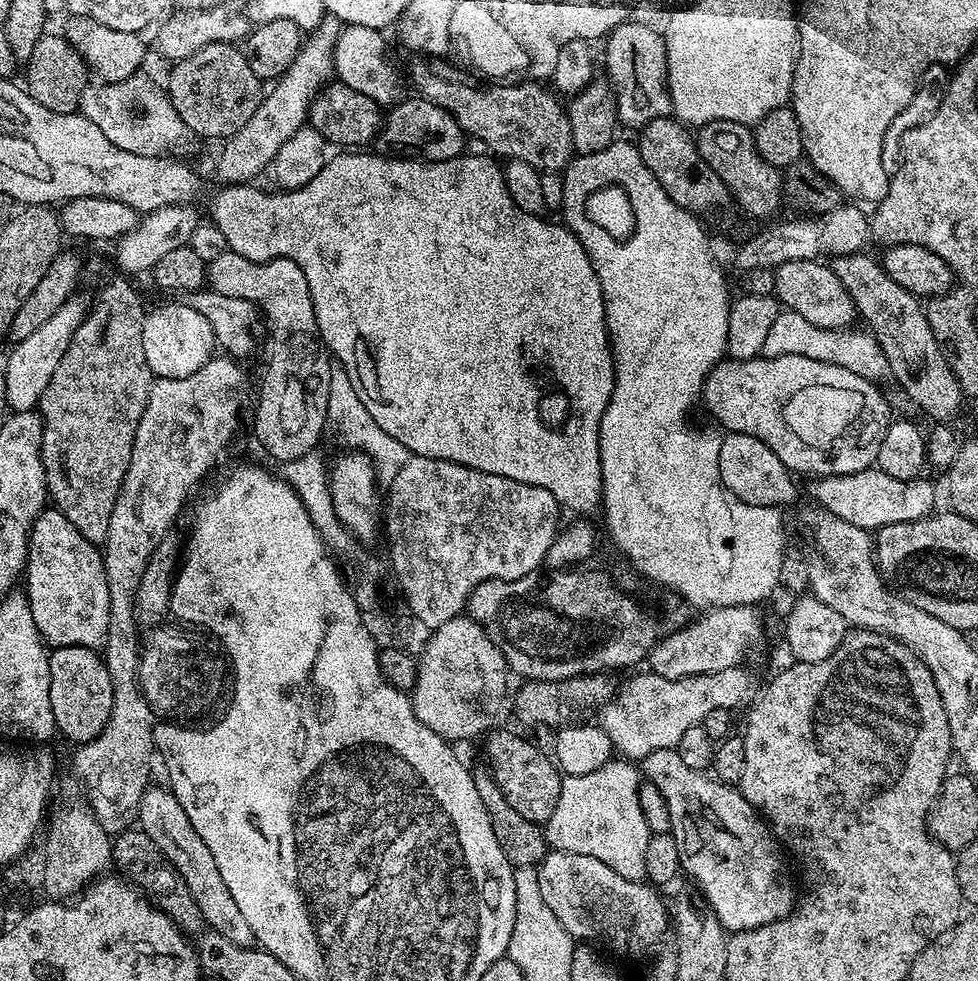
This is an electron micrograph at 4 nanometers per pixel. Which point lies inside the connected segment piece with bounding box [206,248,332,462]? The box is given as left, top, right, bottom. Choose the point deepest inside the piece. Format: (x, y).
(291, 413)

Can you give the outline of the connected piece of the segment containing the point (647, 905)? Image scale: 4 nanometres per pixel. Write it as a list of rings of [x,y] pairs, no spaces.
[[[552,850],[540,861],[536,873],[538,886],[542,889],[542,898],[546,898],[546,906],[554,910],[554,918],[558,918],[558,922],[562,922],[564,929],[577,941],[595,942],[597,945],[612,943],[620,952],[644,956],[667,932],[669,935],[670,912],[668,916],[668,908],[664,905],[663,898],[656,893],[659,891],[647,882],[614,874],[614,870],[610,870],[606,862],[598,862],[598,858],[586,858],[586,854]]]

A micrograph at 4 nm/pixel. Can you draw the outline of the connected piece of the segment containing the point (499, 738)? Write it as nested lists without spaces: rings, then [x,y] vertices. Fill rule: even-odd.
[[[499,728],[489,731],[483,741],[484,756],[488,759],[485,760],[486,766],[491,770],[494,782],[498,782],[498,790],[506,802],[510,802],[510,806],[514,806],[514,810],[518,810],[526,822],[543,826],[548,823],[550,814],[554,814],[554,806],[558,806],[562,773],[553,757],[549,753],[547,756],[538,745],[531,744],[516,732]]]

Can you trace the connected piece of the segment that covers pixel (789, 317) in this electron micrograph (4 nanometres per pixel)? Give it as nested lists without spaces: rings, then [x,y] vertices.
[[[784,310],[776,317],[774,326],[770,326],[770,334],[766,334],[763,355],[768,358],[773,356],[814,358],[818,362],[842,366],[846,370],[850,370],[850,374],[858,374],[867,380],[880,382],[883,376],[889,375],[886,354],[882,354],[882,350],[871,332],[856,331],[819,328],[814,326],[814,322],[806,322],[806,318],[802,318],[802,314],[794,314]]]

